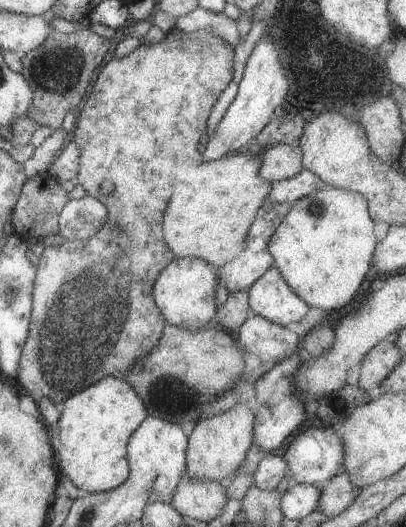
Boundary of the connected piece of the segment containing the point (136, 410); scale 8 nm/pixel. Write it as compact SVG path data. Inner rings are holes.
M103 377L69 397L64 406L59 418L59 432L54 437L60 475L69 477L85 494L121 486L130 475L127 460L129 438L149 418L139 394L126 379Z

